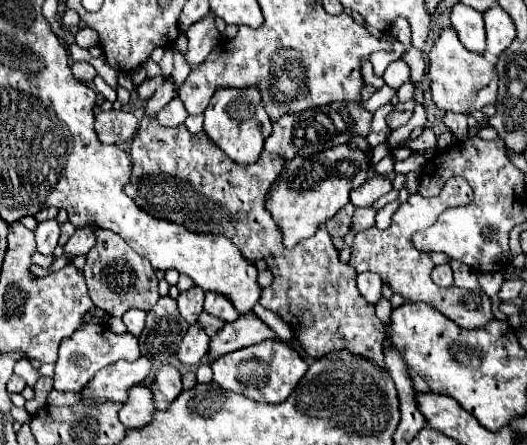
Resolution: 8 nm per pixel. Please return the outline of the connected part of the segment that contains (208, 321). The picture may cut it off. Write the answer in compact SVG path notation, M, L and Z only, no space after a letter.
M203 311L203 313L199 315L197 323L199 323L199 325L207 331L207 335L211 337L211 333L213 333L213 331L219 331L219 329L223 327L223 323L225 323L225 321L221 321L221 319L217 319L217 317L213 317L213 315L209 315L209 313L205 313L205 311Z

